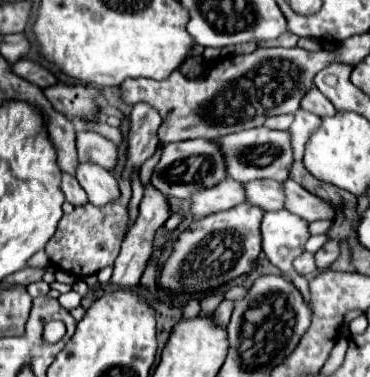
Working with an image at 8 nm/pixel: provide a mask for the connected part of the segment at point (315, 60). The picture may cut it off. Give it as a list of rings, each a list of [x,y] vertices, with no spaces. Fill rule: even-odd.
[[[258,48],[252,54],[246,56],[232,56],[224,58],[212,66],[206,68],[206,72],[198,78],[188,80],[178,70],[174,70],[164,80],[150,80],[150,78],[128,78],[122,84],[122,100],[126,104],[138,104],[148,102],[152,104],[160,116],[162,116],[162,128],[158,130],[158,136],[162,142],[178,142],[178,140],[192,140],[192,138],[206,138],[206,140],[218,140],[226,134],[256,128],[262,126],[266,118],[276,114],[292,114],[300,108],[300,100],[308,90],[314,88],[314,76],[326,68],[330,62],[334,62],[334,52],[318,50],[308,52],[304,48]]]

